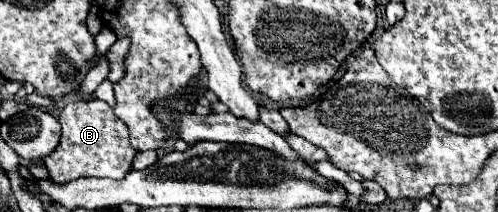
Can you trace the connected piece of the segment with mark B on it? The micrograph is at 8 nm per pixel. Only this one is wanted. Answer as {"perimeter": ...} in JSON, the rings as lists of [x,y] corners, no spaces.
{"perimeter":[[[94,99],[94,101],[72,101],[68,103],[62,113],[60,113],[60,123],[62,123],[62,139],[58,147],[42,157],[42,163],[46,165],[50,179],[56,183],[67,183],[78,177],[95,177],[110,179],[124,179],[124,175],[132,169],[132,159],[136,155],[136,149],[130,145],[128,139],[128,127],[114,115],[112,107],[106,101]]]}

